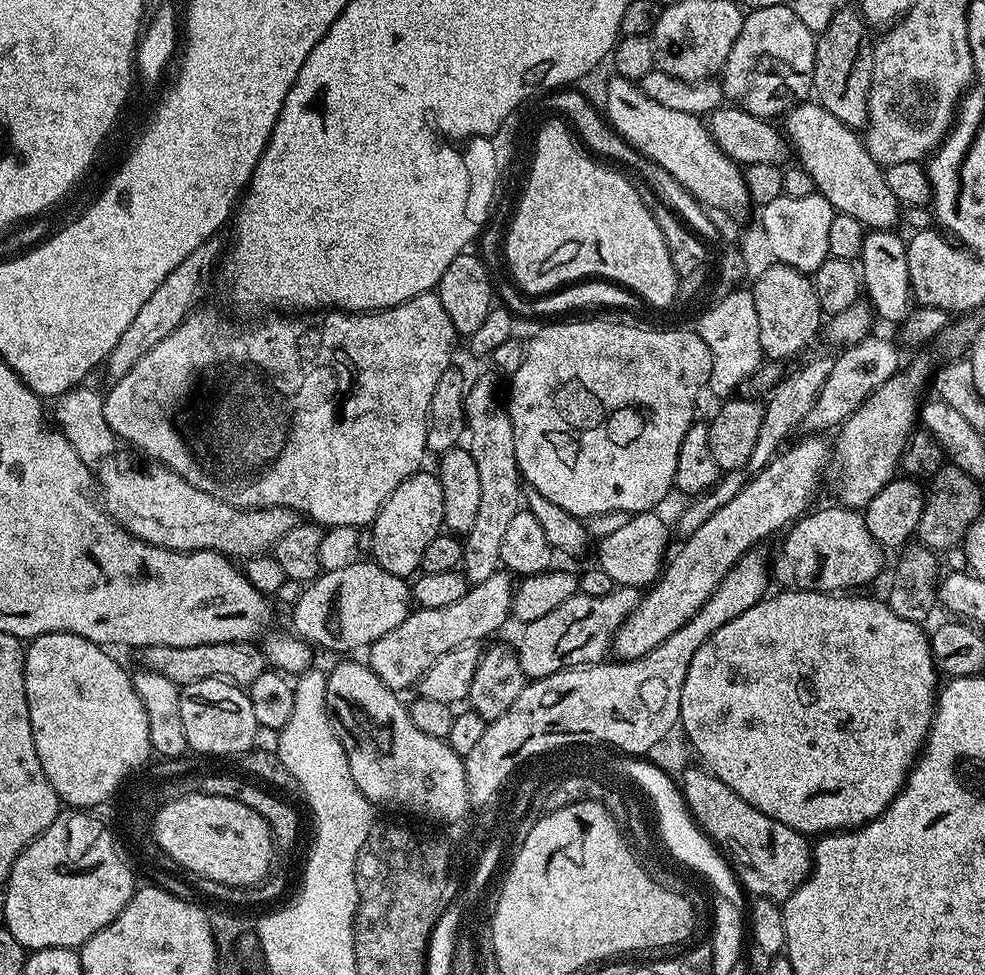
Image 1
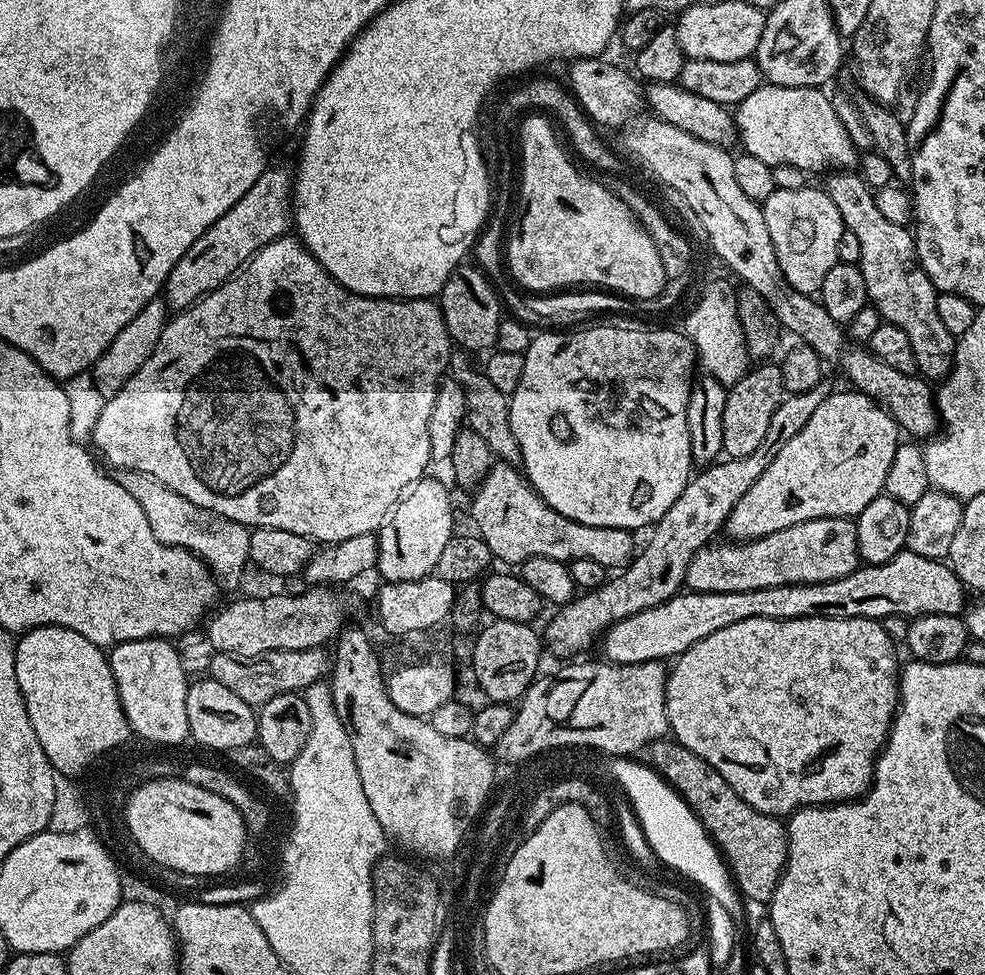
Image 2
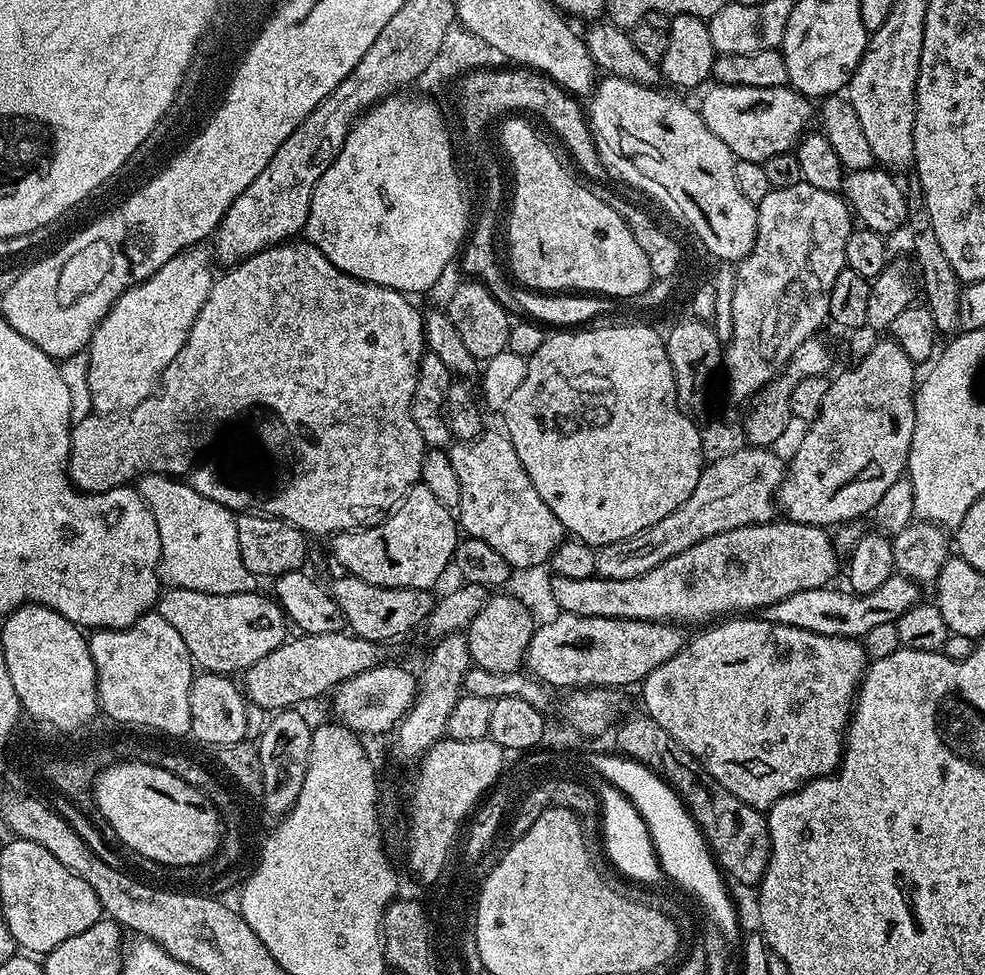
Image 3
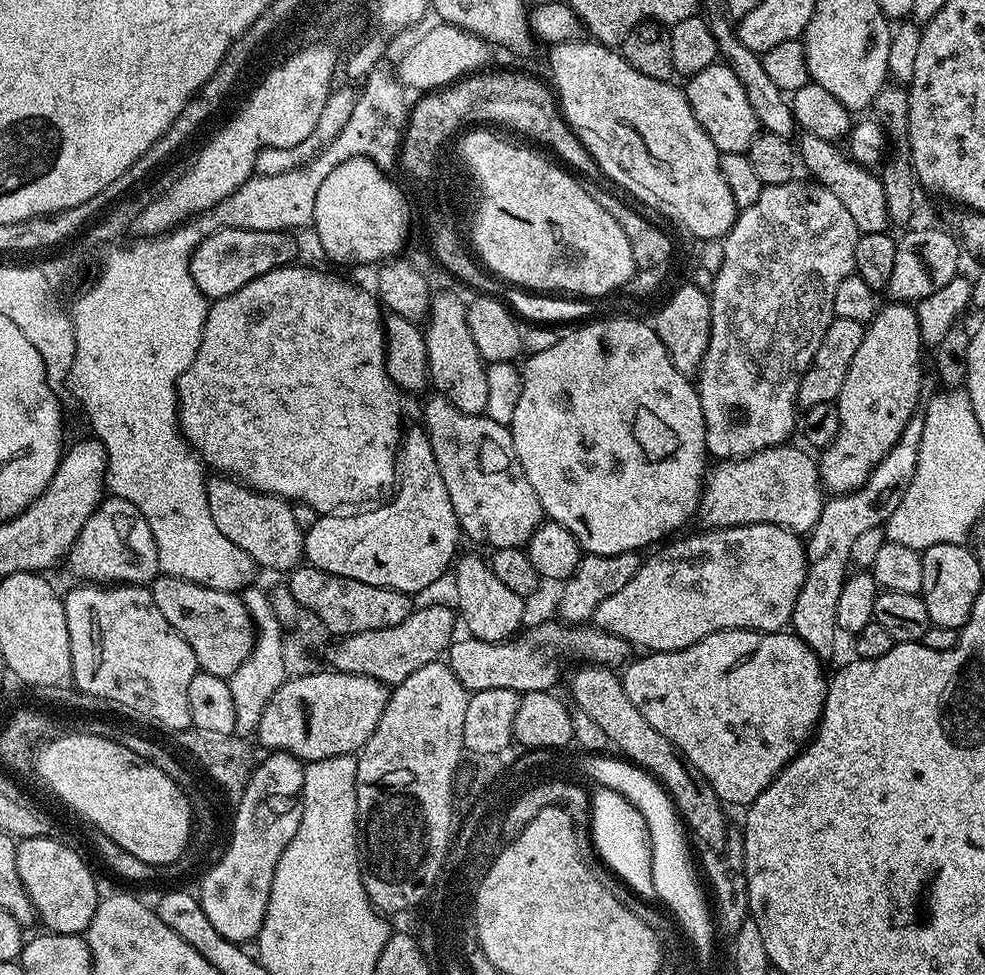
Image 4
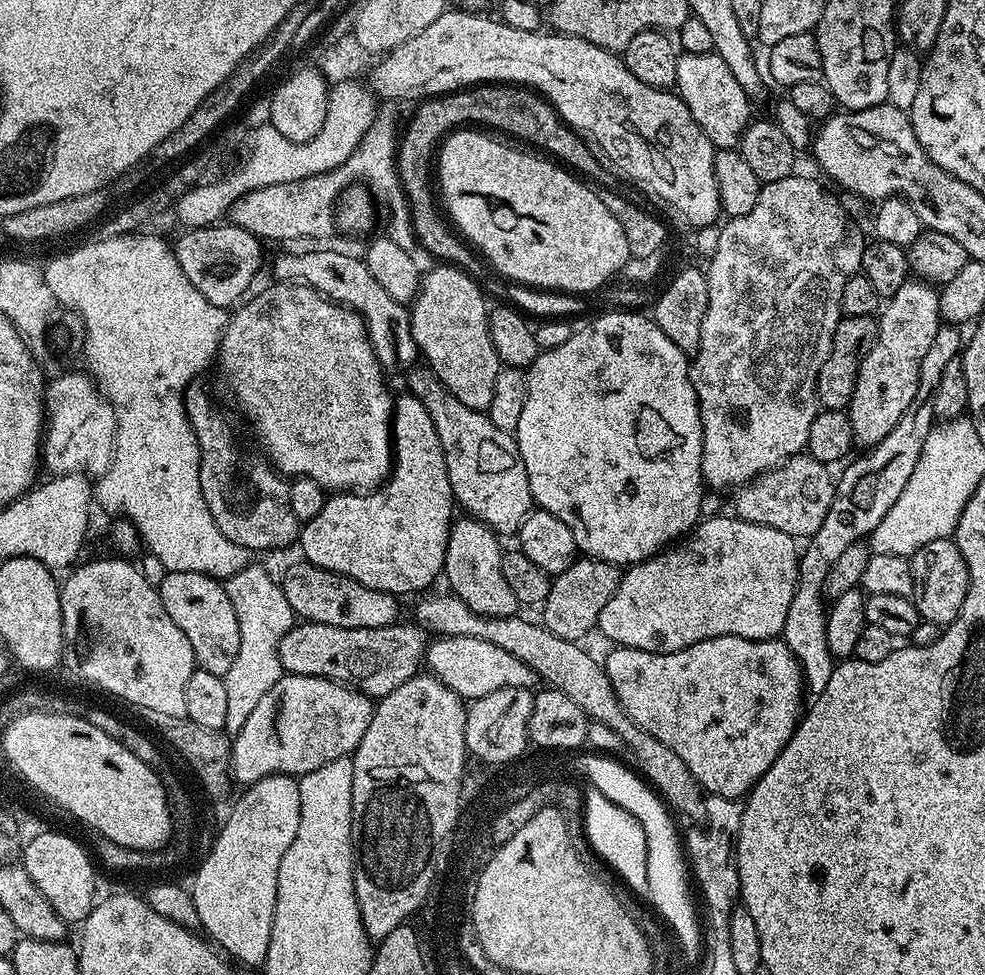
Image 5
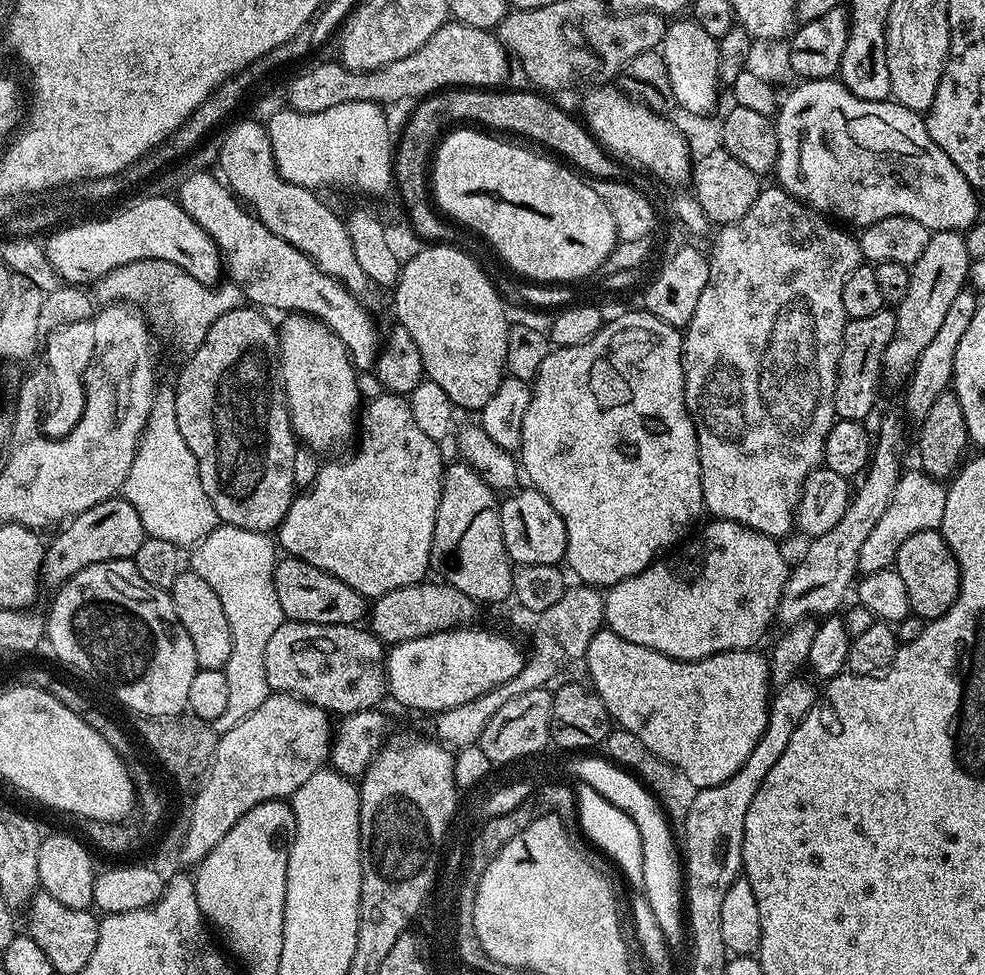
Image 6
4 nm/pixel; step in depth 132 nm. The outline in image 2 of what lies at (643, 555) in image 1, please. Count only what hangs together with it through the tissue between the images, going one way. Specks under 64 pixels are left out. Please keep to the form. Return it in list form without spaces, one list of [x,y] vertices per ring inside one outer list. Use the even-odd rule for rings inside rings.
[[[493,463],[484,480],[475,489],[476,497],[472,500],[472,520],[476,523],[475,531],[486,542],[493,557],[497,561],[505,560],[508,564],[519,566],[525,560],[538,556],[571,562],[578,558],[590,558],[599,562],[603,568],[620,570],[633,559],[633,533],[627,528],[611,528],[610,526],[586,526],[582,522],[574,522],[562,514],[558,514],[544,499],[532,489],[523,471],[506,463]]]

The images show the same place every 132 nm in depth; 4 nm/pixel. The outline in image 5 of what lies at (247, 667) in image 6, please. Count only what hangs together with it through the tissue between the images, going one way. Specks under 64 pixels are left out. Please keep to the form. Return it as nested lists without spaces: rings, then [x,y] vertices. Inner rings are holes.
[[[251,562],[244,569],[223,581],[230,606],[238,614],[238,655],[234,658],[230,670],[224,675],[226,686],[226,722],[223,731],[235,734],[242,730],[246,718],[250,718],[258,702],[278,682],[282,675],[280,667],[280,643],[282,638],[294,627],[294,613],[290,602],[286,602],[283,587],[264,568]]]

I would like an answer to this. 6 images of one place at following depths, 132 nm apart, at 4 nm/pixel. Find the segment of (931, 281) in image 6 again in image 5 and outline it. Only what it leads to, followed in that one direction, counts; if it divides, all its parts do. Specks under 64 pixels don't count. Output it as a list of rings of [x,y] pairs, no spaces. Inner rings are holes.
[[[916,283],[920,284],[904,284],[879,313],[876,341],[862,362],[852,401],[846,409],[857,445],[871,446],[882,442],[882,438],[898,426],[898,418],[906,414],[906,406],[914,403],[922,358],[926,358],[926,350],[930,350],[930,342],[934,342],[934,334],[938,334],[942,326],[939,291],[931,283]]]

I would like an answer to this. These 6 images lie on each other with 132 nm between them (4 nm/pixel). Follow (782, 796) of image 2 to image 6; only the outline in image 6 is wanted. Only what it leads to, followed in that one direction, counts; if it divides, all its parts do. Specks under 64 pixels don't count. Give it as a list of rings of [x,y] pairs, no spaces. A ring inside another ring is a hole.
[[[601,630],[594,634],[594,638],[584,655],[583,663],[585,665],[588,664],[589,678],[587,677],[587,679],[590,681],[594,691],[602,698],[602,702],[613,721],[631,734],[636,734],[648,750],[652,750],[654,754],[665,760],[679,775],[681,772],[693,784],[693,789],[699,790],[701,788],[709,788],[710,786],[718,786],[722,782],[726,782],[726,778],[733,776],[742,766],[742,762],[746,762],[746,758],[750,758],[750,753],[754,751],[758,738],[762,738],[762,734],[766,730],[768,705],[770,703],[770,677],[768,675],[767,659],[763,655],[760,657],[758,653],[759,651],[756,650],[719,652],[701,660],[675,660],[669,656],[664,656],[660,652],[650,650],[646,646],[638,646],[634,642],[626,642],[626,638],[614,634],[611,630]]]

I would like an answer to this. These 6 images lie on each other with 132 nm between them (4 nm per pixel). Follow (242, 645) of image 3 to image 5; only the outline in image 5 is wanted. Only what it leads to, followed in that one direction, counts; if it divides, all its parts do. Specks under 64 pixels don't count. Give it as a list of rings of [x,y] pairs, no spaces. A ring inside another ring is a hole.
[[[165,571],[162,582],[158,585],[162,598],[162,606],[166,606],[166,614],[186,634],[190,642],[190,650],[194,650],[194,658],[199,668],[210,674],[224,677],[226,670],[234,663],[238,655],[238,614],[234,614],[234,606],[230,606],[230,598],[226,594],[223,583],[205,572],[178,573]]]

